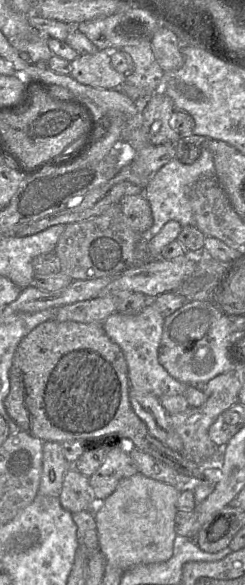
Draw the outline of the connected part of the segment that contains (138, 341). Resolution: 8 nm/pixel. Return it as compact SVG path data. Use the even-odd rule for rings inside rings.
M149 302L136 315L124 315L114 312L102 323L108 337L120 347L124 354L128 367L130 388L152 394L157 398L184 395L188 386L195 386L174 379L158 361L158 349L164 320L165 317Z

